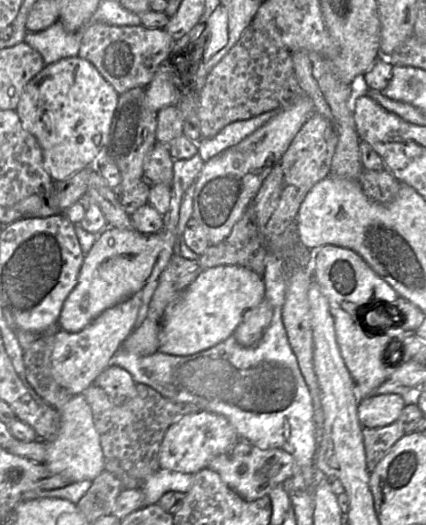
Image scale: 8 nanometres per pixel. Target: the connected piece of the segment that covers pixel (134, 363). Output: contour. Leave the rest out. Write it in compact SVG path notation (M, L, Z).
M269 252L266 258L266 267L265 267L265 271L262 278L265 283L265 298L269 301L269 303L272 306L273 318L271 320L270 325L266 329L262 339L255 346L244 347L240 345L233 334L229 336L227 339L225 339L224 341L216 344L215 346L209 349L197 352L192 355L186 355L186 356L170 355L170 354L162 353L158 350L154 352L153 354L150 354L147 356L139 356L139 355L129 353L128 351L120 347L112 356L109 365L113 364L127 370L131 374L131 376L133 377L136 383L142 383L142 384L152 387L153 389L155 389L157 392L159 392L162 396L164 396L167 399L170 399L175 402L193 403L197 405L200 408L200 410L208 411L211 413L224 416L229 421L229 423L233 426L233 428L236 430L239 438L248 441L252 445L255 445L261 449L279 448L290 453L295 459L295 466L294 466L294 473L292 477L289 479L286 479L283 482L283 485L285 486L286 491L289 494L291 490L299 490L300 488L304 488L305 484L310 484L310 485L313 484L313 496L314 496L314 491L315 491L314 455L315 455L317 445L318 445L318 432L317 432L316 424L314 421L314 409L313 409L310 391L300 371L297 358L294 352L292 351L292 348L288 341L288 337L287 337L286 330L285 330L283 320L282 320L282 307L284 304L285 294L286 294L288 281L289 281L289 272L287 270L285 259L282 253Z

